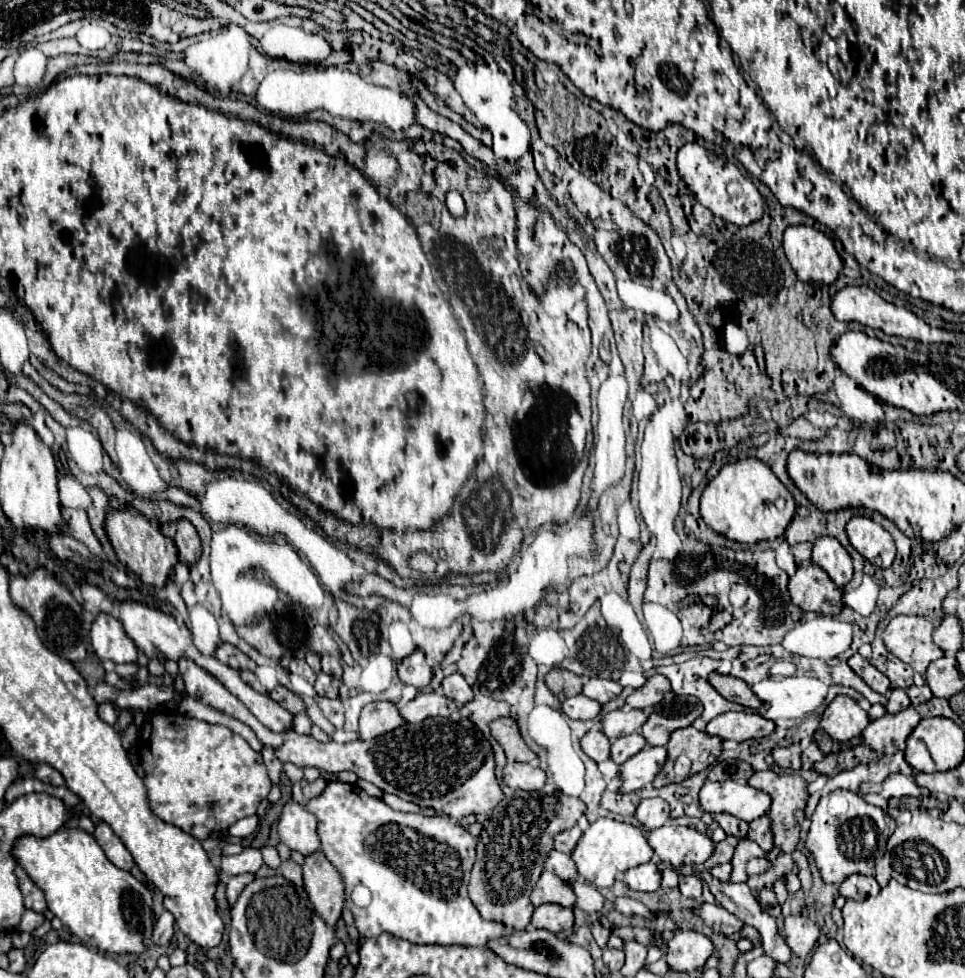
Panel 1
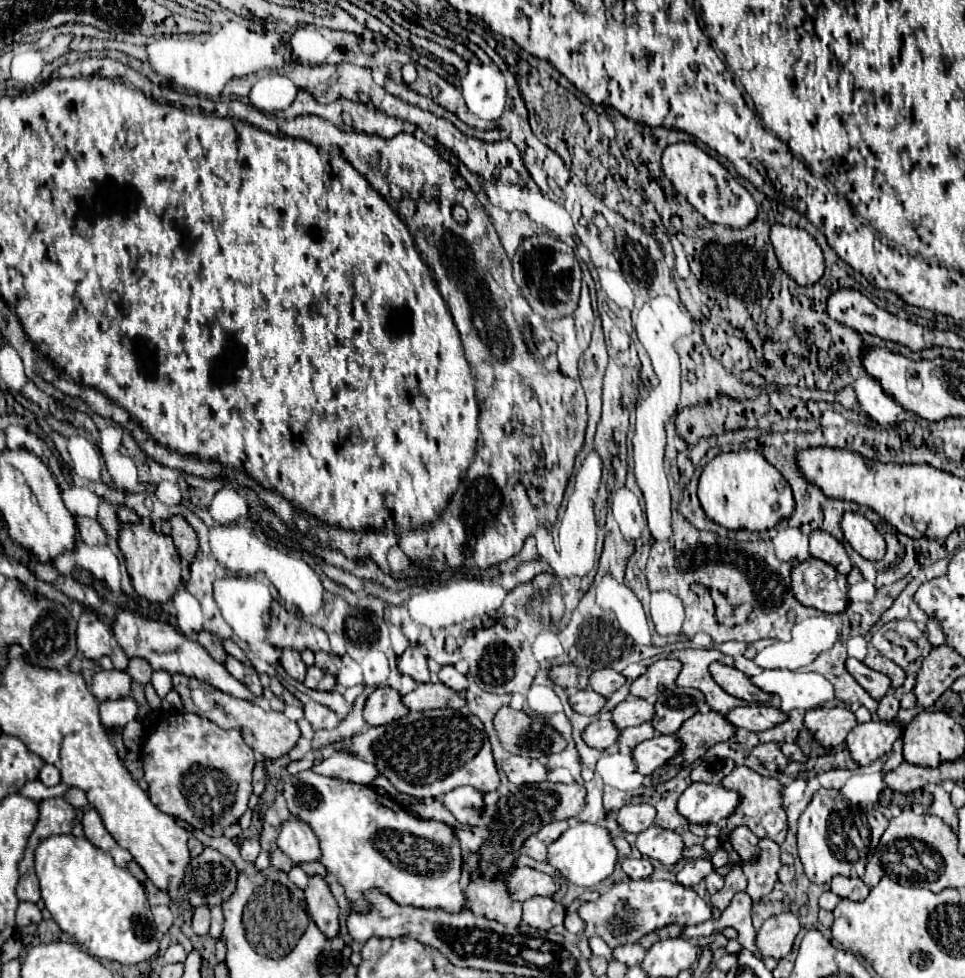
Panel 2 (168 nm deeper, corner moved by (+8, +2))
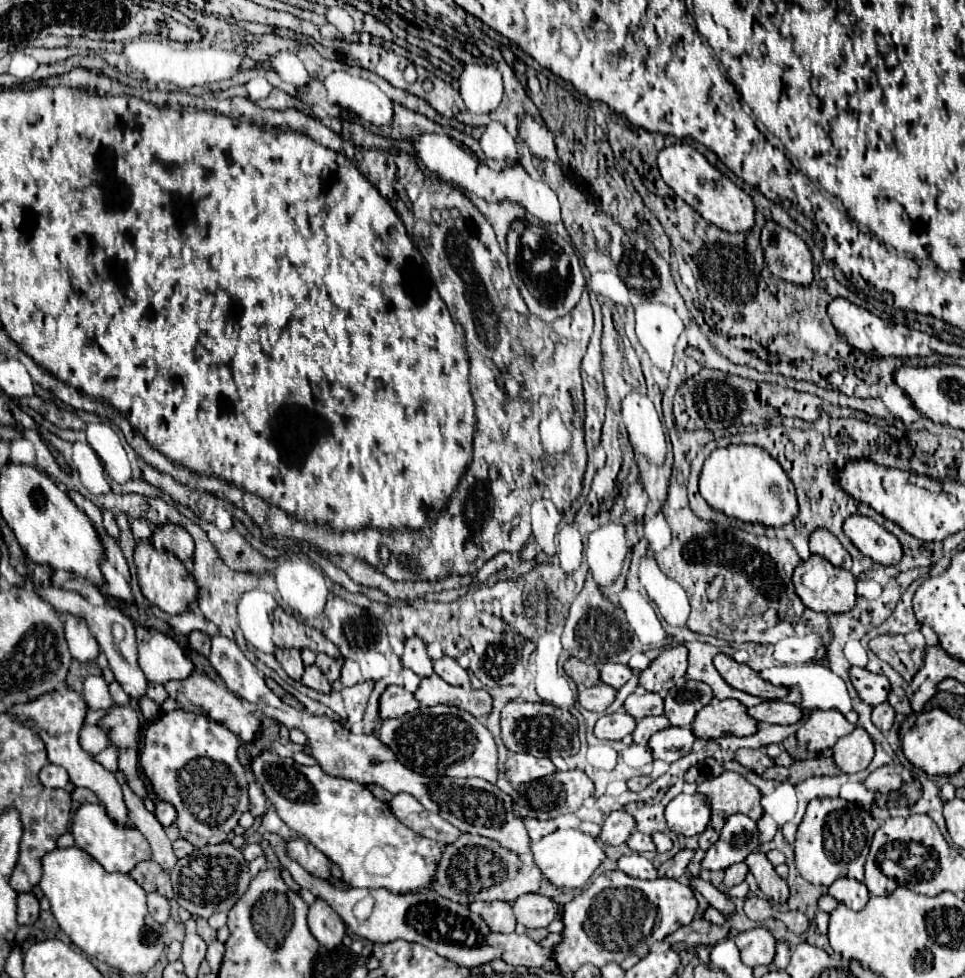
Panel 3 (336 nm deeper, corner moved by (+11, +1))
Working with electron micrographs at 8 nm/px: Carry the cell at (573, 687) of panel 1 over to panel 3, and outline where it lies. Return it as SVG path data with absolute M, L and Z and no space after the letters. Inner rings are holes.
M571 657L567 663L565 663L565 673L577 683L577 685L585 685L585 687L591 687L591 685L597 685L601 679L599 679L599 669L595 665L587 665L575 657Z

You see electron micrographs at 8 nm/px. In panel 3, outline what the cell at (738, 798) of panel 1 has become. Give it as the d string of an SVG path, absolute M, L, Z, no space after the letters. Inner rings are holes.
M681 793L669 801L665 809L665 821L671 833L675 835L699 835L709 825L709 807L703 795Z

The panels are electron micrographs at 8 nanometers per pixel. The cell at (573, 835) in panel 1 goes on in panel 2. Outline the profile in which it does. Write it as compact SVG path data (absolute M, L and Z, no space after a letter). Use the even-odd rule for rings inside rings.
M550 822L550 824L546 824L536 836L546 844L546 846L550 846L552 842L556 842L564 832L566 832L566 828L568 828L568 822Z

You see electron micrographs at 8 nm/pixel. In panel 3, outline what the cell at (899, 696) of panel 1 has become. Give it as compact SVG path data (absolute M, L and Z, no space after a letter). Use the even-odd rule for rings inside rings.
M881 703L877 707L873 707L873 715L871 715L871 721L877 729L881 731L889 731L893 727L893 719L895 719L895 711L889 703Z

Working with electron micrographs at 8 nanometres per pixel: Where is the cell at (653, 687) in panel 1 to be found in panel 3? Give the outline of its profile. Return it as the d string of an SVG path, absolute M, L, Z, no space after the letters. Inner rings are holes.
M677 645L671 649L661 651L661 655L651 661L651 665L641 673L639 685L647 691L667 691L671 689L677 679L681 679L687 671L687 647Z

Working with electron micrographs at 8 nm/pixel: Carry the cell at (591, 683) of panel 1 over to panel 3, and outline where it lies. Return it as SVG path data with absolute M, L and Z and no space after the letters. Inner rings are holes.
M605 663L601 667L601 681L615 687L615 689L621 689L629 679L631 679L633 671L629 665L621 665L621 663Z

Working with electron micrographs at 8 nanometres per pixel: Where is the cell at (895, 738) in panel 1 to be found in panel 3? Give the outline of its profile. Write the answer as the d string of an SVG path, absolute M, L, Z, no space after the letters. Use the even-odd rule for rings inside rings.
M859 727L841 737L833 747L833 759L835 765L841 769L841 773L857 773L867 769L875 755L875 747L867 731L861 731Z

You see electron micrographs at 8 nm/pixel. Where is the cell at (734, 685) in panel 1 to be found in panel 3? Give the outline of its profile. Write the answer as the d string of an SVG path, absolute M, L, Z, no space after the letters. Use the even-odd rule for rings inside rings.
M719 653L715 657L715 667L721 673L721 677L735 689L741 689L745 693L757 695L761 699L783 699L789 689L787 687L777 687L771 685L769 681L761 679L757 671L753 671L745 663L737 663L733 657Z

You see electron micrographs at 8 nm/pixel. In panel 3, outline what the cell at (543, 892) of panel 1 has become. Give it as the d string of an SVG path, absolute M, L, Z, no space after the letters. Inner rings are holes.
M461 833L457 841L445 845L445 851L433 873L431 889L463 905L469 905L473 901L495 901L495 899L513 903L523 893L539 893L541 877L543 875L537 865L523 863L517 853L501 847L497 841L481 835Z

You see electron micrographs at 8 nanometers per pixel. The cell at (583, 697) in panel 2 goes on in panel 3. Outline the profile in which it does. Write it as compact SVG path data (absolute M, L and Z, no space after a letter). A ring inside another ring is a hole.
M599 683L595 687L587 687L579 691L579 703L589 709L589 711L597 711L603 713L613 701L615 701L617 691L605 683Z

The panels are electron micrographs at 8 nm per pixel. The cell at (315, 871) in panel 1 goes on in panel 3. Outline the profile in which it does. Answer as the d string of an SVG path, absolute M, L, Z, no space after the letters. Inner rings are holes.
M317 899L311 907L309 907L309 929L313 933L313 937L327 949L335 949L341 945L343 937L345 937L345 923L341 921L341 917L321 899Z

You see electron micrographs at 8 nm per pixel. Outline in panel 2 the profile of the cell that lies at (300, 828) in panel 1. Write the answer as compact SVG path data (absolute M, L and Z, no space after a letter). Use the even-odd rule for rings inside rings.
M290 816L286 822L280 824L280 834L276 842L278 848L294 862L314 862L320 858L318 838L314 836L312 828L298 816Z

